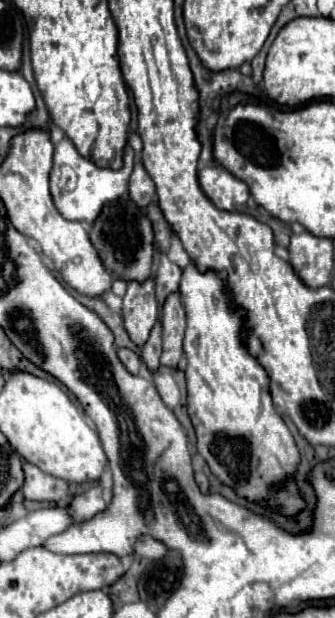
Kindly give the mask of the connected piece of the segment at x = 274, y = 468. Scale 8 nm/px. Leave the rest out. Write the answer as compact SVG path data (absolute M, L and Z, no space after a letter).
M190 264L182 274L180 296L188 314L188 326L184 336L184 352L188 358L188 414L196 428L198 452L208 462L212 474L222 484L230 486L236 496L250 502L258 502L268 508L276 508L280 514L286 516L300 514L306 508L306 500L294 480L294 472L300 464L300 452L288 426L274 410L272 398L268 394L268 376L264 368L244 348L244 310L230 310L228 294L224 292L224 280L216 272L198 272L194 264Z

